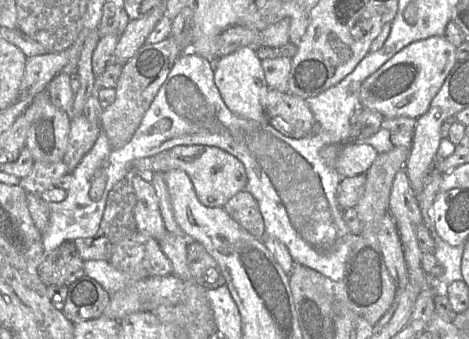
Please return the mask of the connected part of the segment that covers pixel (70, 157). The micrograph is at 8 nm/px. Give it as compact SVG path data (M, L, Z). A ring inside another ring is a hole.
M84 114L71 117L68 148L63 159L69 173L75 170L82 158L92 149L100 131L101 126L89 121Z

